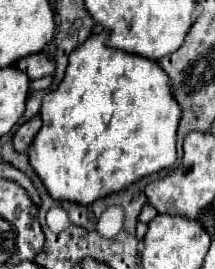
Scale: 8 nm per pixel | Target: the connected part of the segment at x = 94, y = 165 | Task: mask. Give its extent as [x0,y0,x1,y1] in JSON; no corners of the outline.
[28,31,182,205]

